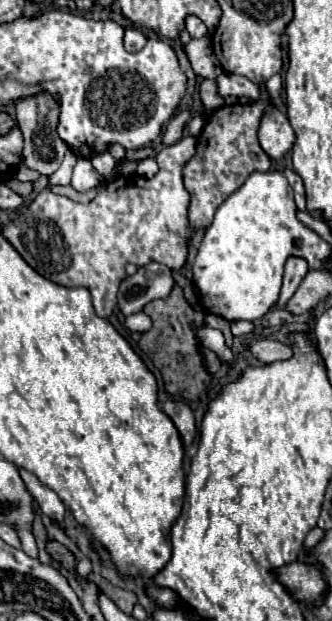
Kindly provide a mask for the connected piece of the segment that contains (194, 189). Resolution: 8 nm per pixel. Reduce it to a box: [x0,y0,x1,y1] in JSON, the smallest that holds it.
[182,101,270,231]

